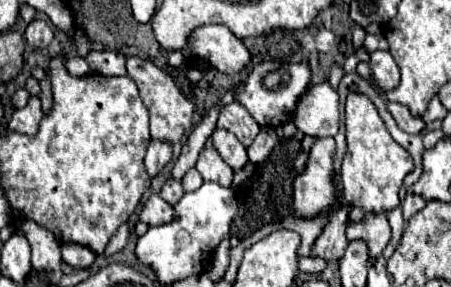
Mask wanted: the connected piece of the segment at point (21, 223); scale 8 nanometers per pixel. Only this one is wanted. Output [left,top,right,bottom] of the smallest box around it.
[16,219,62,271]

